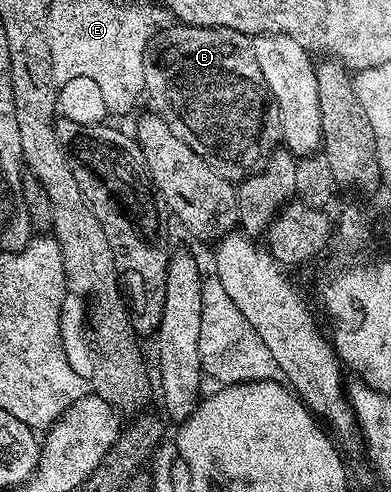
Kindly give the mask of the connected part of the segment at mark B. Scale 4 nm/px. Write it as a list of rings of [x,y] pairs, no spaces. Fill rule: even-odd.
[[[173,23],[170,29],[154,32],[145,49],[143,59],[145,93],[147,101],[171,127],[173,134],[195,155],[206,161],[220,177],[239,183],[244,177],[261,168],[267,154],[278,148],[281,141],[281,124],[277,104],[269,95],[263,79],[259,59],[255,59],[250,34],[231,31],[231,27],[203,27]]]

